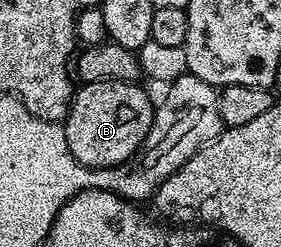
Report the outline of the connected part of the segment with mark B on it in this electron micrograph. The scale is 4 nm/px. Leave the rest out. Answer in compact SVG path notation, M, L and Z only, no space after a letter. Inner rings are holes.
M87 82L75 89L70 99L70 111L64 119L68 148L80 164L88 167L118 166L133 158L142 146L142 141L154 123L155 103L141 90L141 85L132 82Z

